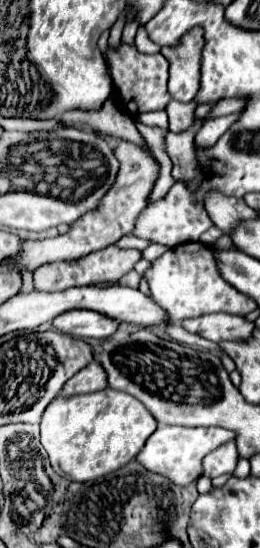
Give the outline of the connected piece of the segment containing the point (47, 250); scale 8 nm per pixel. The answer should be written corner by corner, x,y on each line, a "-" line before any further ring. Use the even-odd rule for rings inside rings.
119,141
115,153
119,155
119,161
121,161
119,179
115,181
115,187
111,187
107,197
103,197
99,211
91,211
91,215
83,215
83,219
79,219
79,223
75,223
75,227
71,227
65,235
57,235
53,239
43,239
43,241
25,241
23,251
17,259
19,267
25,265
33,271
35,267
39,267
43,263
79,259
91,251
99,251
107,245
113,245
119,237
133,231
135,219
145,209
151,189
157,181
159,165
147,149
143,149
131,141

